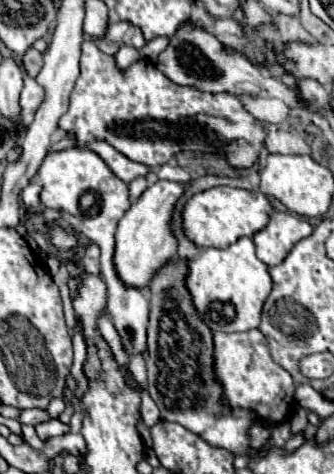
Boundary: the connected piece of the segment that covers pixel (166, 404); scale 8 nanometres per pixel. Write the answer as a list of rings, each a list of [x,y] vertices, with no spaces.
[[[181,261],[179,265],[169,263],[165,265],[151,283],[151,313],[149,313],[149,327],[147,327],[147,379],[149,379],[149,395],[157,403],[161,411],[161,419],[173,421],[183,425],[185,429],[197,433],[201,439],[215,447],[225,447],[237,455],[243,455],[249,451],[249,429],[253,425],[253,413],[251,411],[225,411],[225,407],[219,405],[221,387],[213,377],[213,335],[201,319],[197,319],[197,313],[193,311],[193,303],[189,303],[189,293],[185,291],[185,267],[187,263]]]

